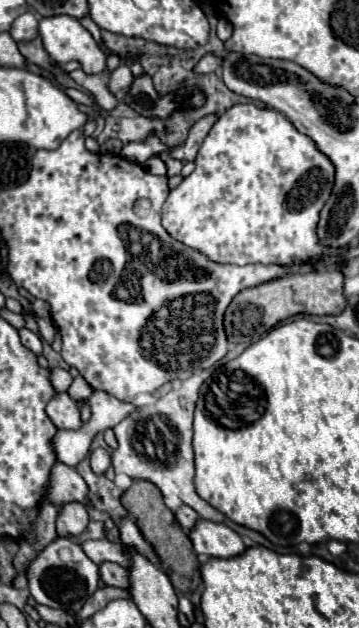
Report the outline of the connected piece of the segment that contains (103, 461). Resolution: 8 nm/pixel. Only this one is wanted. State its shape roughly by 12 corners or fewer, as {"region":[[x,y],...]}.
{"region":[[105,448],[89,454],[91,470],[103,474],[111,466],[111,454]]}

